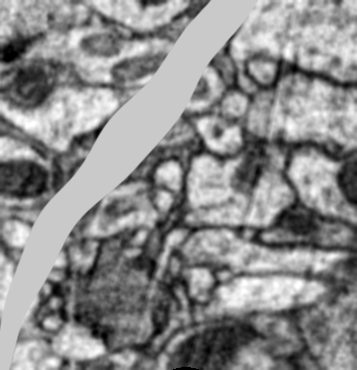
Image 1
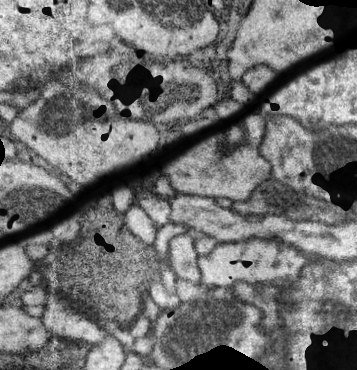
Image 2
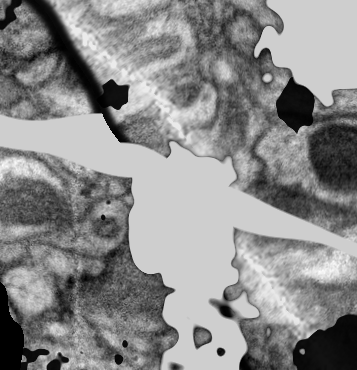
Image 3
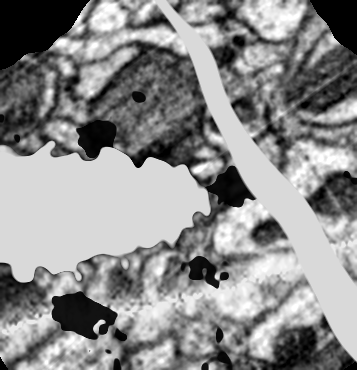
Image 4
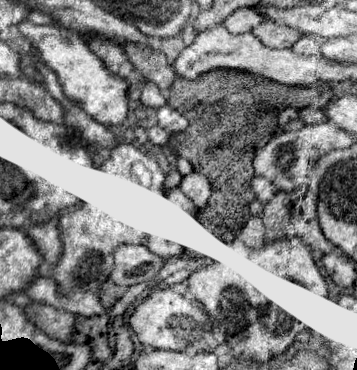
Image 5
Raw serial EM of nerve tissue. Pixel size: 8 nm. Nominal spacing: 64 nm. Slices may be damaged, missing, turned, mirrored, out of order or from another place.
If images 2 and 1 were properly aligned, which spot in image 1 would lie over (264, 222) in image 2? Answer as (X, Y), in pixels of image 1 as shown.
(293, 251)

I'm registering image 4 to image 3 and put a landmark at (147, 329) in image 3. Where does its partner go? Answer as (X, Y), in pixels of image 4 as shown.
(130, 71)

